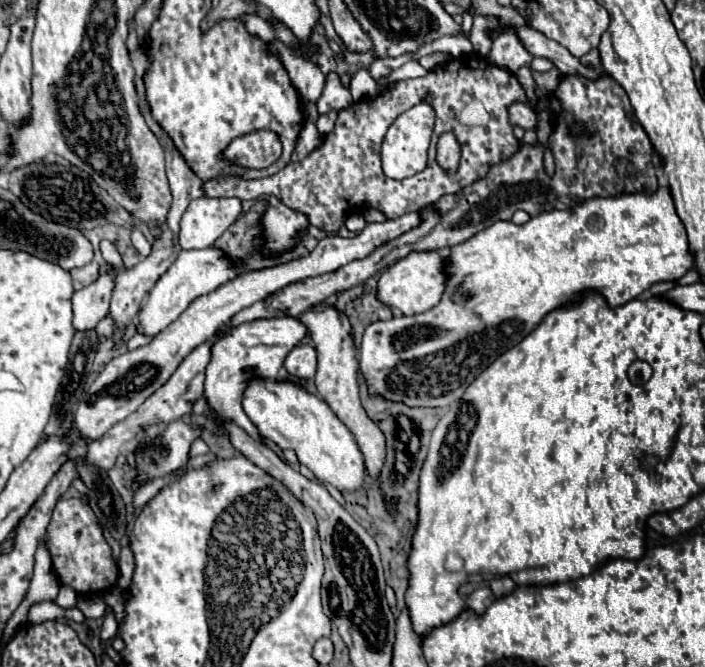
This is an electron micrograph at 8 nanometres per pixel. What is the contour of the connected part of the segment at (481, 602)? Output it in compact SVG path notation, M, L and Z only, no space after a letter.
M481 587L481 589L475 589L475 591L467 597L467 607L469 607L471 611L475 611L477 615L481 615L493 601L495 601L495 597L493 597L491 589L489 589L489 587Z

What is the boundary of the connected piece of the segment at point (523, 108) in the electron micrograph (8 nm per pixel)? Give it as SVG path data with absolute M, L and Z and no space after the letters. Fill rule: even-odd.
M511 103L509 119L513 125L519 125L523 129L535 129L537 125L537 115L527 103Z

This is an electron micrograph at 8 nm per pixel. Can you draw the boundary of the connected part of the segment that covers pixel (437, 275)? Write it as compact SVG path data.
M423 251L423 253L409 253L405 259L399 259L391 267L385 269L385 273L379 277L377 283L377 299L391 307L401 311L401 315L417 315L423 311L429 311L439 303L445 287L445 261L447 257L441 257L437 251Z

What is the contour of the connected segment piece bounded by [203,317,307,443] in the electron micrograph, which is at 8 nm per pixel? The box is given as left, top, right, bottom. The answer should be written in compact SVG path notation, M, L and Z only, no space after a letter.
M275 317L275 319L255 319L249 323L241 323L237 327L223 327L225 335L217 337L211 345L211 361L207 363L205 371L205 393L207 407L211 407L211 417L215 421L223 419L223 423L235 423L245 427L245 431L259 443L263 437L259 435L257 427L249 421L249 417L241 409L243 389L249 381L249 373L245 367L253 367L255 375L265 379L275 379L283 367L287 353L307 335L307 327L295 317Z

